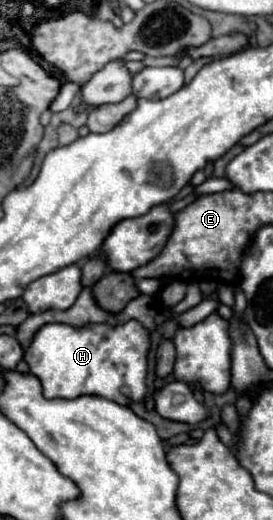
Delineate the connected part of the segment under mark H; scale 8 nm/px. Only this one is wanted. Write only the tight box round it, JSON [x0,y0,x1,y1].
[25,321,149,405]

